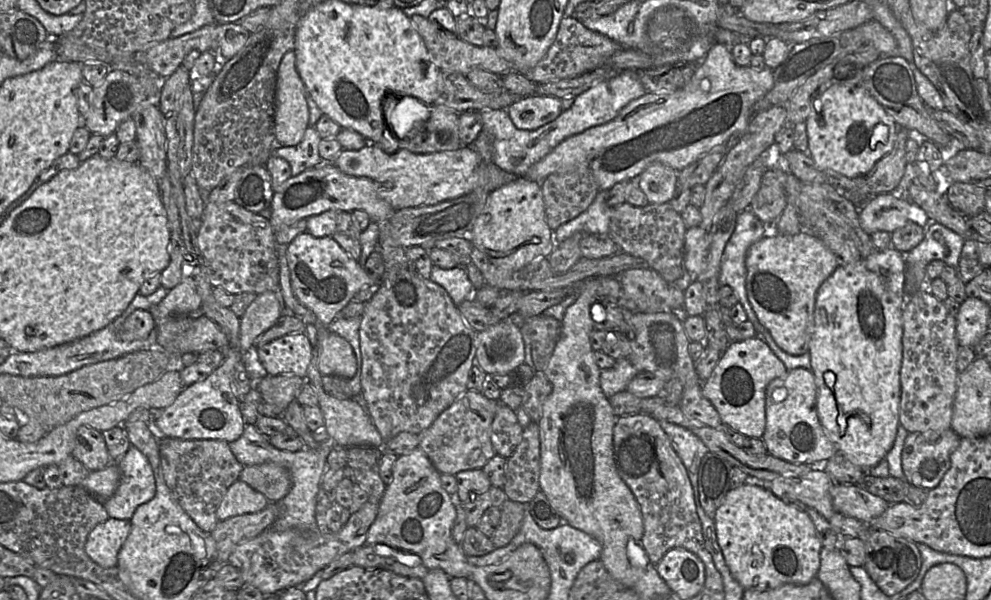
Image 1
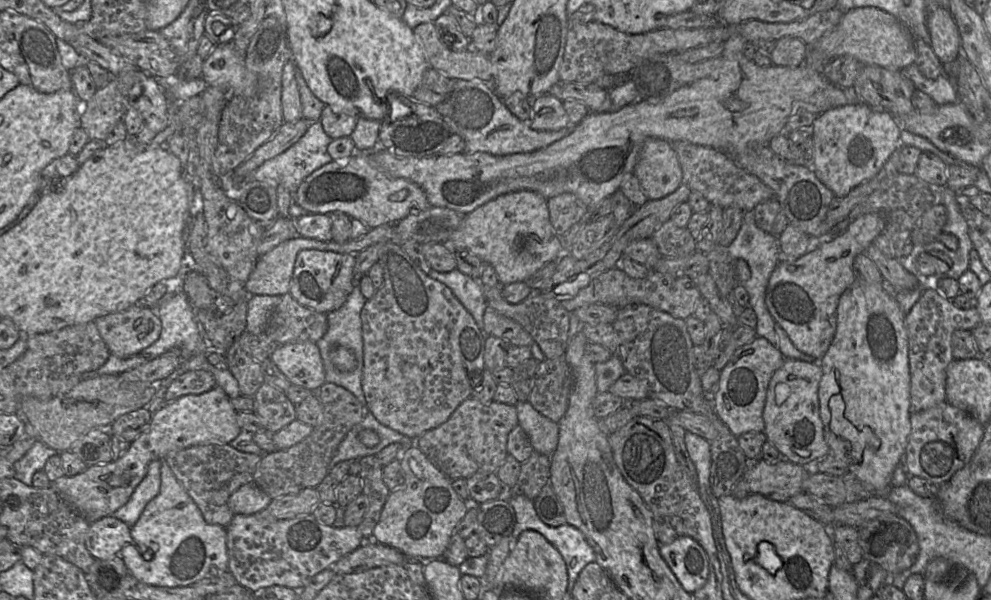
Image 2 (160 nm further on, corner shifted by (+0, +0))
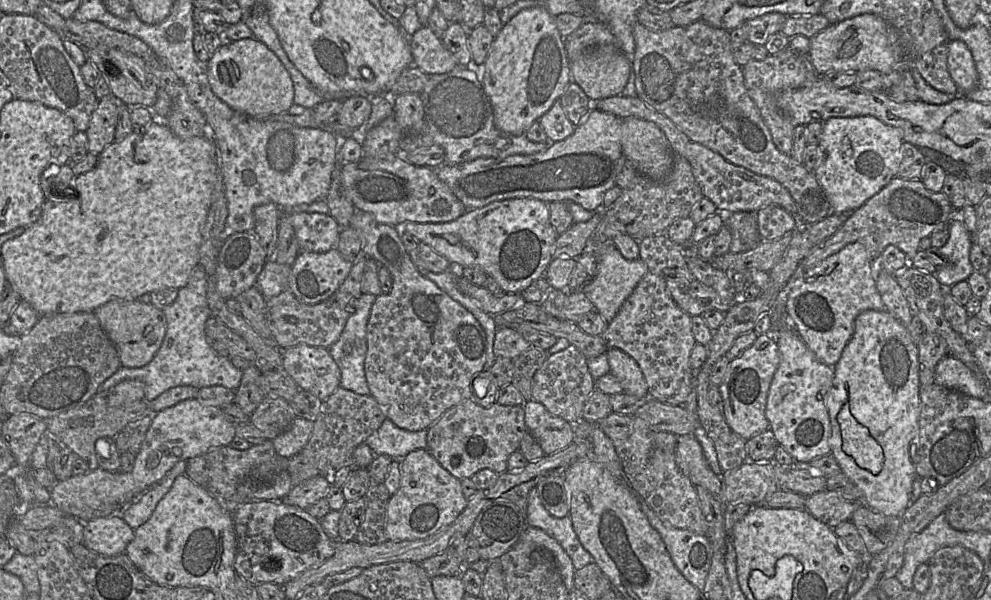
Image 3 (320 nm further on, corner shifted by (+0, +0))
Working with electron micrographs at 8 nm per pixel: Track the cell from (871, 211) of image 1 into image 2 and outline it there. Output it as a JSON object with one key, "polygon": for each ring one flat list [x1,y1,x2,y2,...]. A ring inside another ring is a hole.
{"polygon":[[868,213,858,217,856,220,850,223,847,230,842,234,836,236,814,236,814,237,825,237,828,241,822,243,814,250,808,252,802,257,798,258,794,261,780,261,774,271,772,272,767,288,766,288,766,296,765,303,773,316,777,324,779,324,788,334,794,346,801,352,813,357,815,360,820,361,821,358,825,355,827,350,829,349,831,342,835,336,836,328,837,328,837,306,839,303,840,296,842,293,850,287,855,281,855,276,853,273,853,261,855,257,861,253,865,253,867,248,873,243,873,241,881,234,883,234,883,230,885,228,886,222,884,217,879,213]]}

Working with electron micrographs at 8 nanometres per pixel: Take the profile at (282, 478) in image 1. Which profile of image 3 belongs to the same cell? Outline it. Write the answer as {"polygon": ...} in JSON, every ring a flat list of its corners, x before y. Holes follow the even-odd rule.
{"polygon":[[339,387,322,401,319,414,305,447,289,458,292,484,298,485,318,475,331,475,341,467,351,467,354,450,387,419,382,407,371,395,360,395]]}

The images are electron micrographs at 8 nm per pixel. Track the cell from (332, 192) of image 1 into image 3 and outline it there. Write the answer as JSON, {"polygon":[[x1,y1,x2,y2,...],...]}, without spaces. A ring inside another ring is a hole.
{"polygon":[[398,152,394,160,379,160,363,156,360,161,342,163,342,185,355,209,371,213,375,219,391,226,405,222,445,223,467,212,464,204,442,182,435,168,418,167]]}

